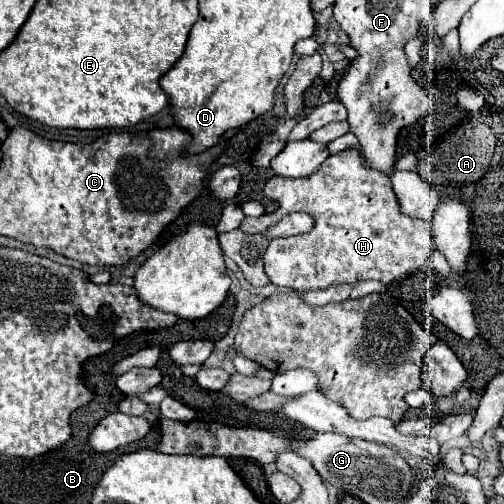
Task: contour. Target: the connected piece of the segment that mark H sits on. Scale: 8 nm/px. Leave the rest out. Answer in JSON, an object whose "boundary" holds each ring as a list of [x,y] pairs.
{"boundary":[[[347,148],[339,154],[331,154],[319,166],[319,170],[315,170],[315,174],[309,174],[305,178],[273,176],[265,184],[263,192],[267,198],[279,202],[279,208],[261,218],[245,218],[241,224],[243,232],[247,234],[265,232],[271,224],[279,222],[283,216],[291,212],[307,212],[315,218],[315,228],[311,232],[289,236],[289,238],[275,238],[269,242],[269,248],[263,256],[265,274],[269,276],[271,284],[277,284],[281,288],[307,292],[307,290],[321,290],[337,284],[353,284],[363,280],[381,280],[389,284],[419,271],[427,262],[433,248],[433,236],[427,224],[413,222],[413,218],[405,218],[405,214],[399,212],[399,202],[391,190],[391,180],[387,176],[381,176],[375,170],[369,170],[361,162],[361,156],[355,148]]]}

